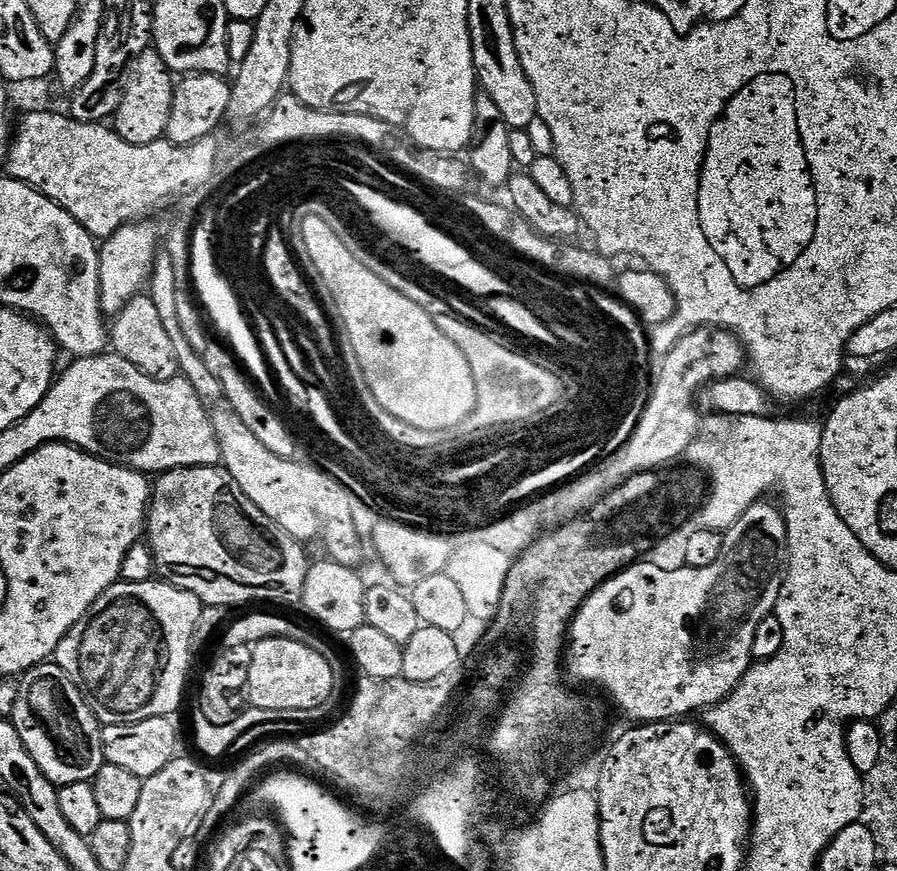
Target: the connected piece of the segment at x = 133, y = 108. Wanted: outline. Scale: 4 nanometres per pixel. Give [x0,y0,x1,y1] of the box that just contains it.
[114,51,176,144]

